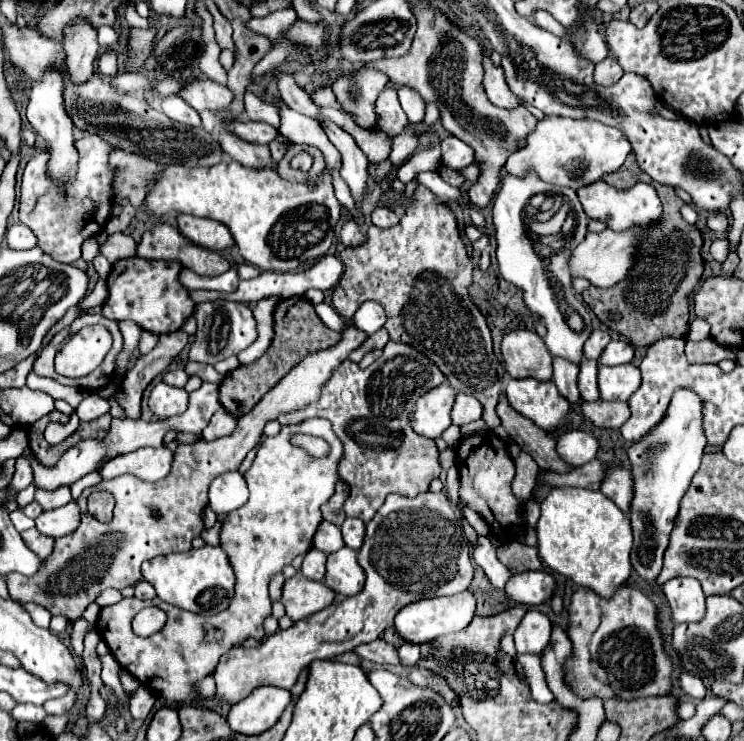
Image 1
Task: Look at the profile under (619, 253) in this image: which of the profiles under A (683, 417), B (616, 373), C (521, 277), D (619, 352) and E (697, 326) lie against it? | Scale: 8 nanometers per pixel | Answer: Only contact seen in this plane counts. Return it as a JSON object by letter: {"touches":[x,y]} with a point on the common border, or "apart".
{"A":"apart","B":"apart","C":{"touches":[571,253]},"D":"apart","E":"apart"}

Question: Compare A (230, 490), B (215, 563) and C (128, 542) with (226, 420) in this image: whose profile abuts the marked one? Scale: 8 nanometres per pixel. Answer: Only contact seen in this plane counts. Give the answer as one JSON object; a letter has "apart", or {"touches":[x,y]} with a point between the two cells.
{"A":"apart","B":"apart","C":{"touches":[224,436]}}

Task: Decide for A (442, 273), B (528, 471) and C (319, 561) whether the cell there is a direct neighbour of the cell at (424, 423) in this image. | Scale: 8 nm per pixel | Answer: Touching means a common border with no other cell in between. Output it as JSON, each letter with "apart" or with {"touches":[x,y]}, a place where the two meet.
{"A":{"touches":[451,386]},"B":"apart","C":"apart"}

